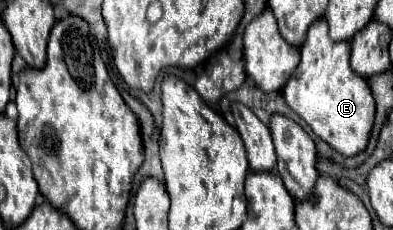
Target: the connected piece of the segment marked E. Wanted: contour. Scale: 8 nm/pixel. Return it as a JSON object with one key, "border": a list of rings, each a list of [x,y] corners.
{"border":[[[317,19],[301,45],[301,63],[283,87],[289,107],[341,155],[357,155],[365,149],[373,127],[373,97],[369,97],[367,79],[349,67],[349,43],[329,37],[327,21]]]}

